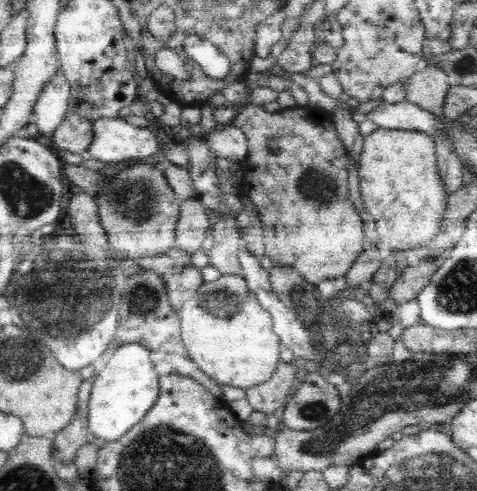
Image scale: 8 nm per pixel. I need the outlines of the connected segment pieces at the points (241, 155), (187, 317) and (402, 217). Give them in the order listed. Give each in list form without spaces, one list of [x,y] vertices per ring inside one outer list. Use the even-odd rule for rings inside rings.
[[[229,123],[223,130],[204,135],[210,150],[218,157],[243,163],[248,154],[248,139],[244,131]]]
[[[225,274],[215,281],[204,282],[178,313],[188,356],[219,384],[247,389],[270,380],[276,372],[281,362],[281,342],[274,333],[271,314],[248,288],[242,274]],[[218,300],[224,306],[232,306],[232,312],[222,312]]]
[[[377,127],[364,138],[358,169],[361,198],[390,250],[414,248],[424,253],[441,232],[448,191],[437,168],[434,139],[425,132]]]

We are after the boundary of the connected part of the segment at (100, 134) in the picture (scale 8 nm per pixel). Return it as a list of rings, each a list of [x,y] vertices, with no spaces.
[[[119,116],[96,119],[92,132],[93,139],[85,154],[105,163],[148,158],[161,146],[152,129],[137,127]]]

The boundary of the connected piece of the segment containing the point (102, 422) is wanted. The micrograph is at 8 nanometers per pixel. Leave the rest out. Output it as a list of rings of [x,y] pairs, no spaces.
[[[131,342],[114,349],[104,369],[96,373],[88,404],[88,432],[106,441],[118,440],[144,415],[160,396],[158,374],[150,356],[151,350],[142,343]]]

